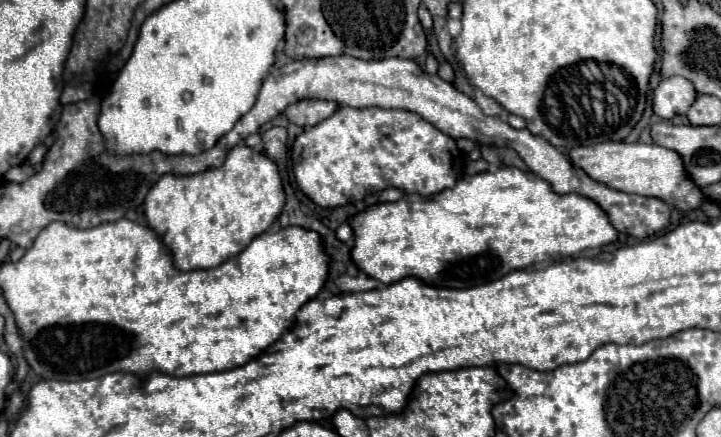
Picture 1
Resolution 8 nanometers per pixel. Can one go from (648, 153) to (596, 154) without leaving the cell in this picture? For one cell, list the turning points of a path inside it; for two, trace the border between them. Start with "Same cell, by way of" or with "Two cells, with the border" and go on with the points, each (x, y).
Same cell, by way of (622, 147)

